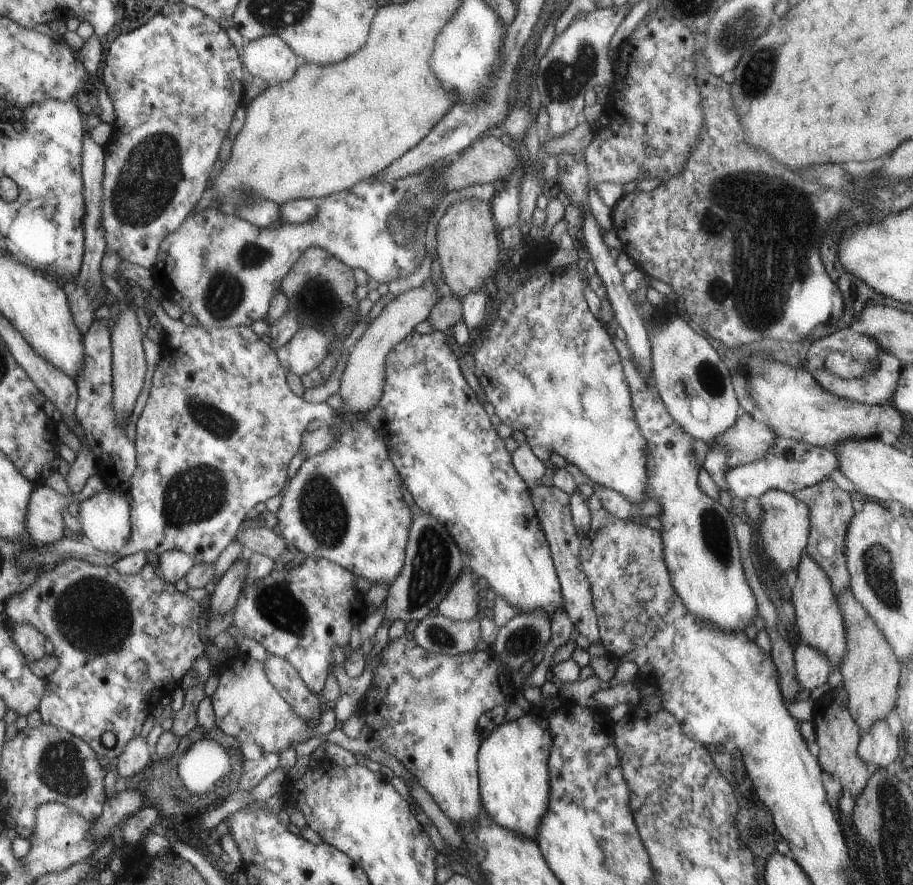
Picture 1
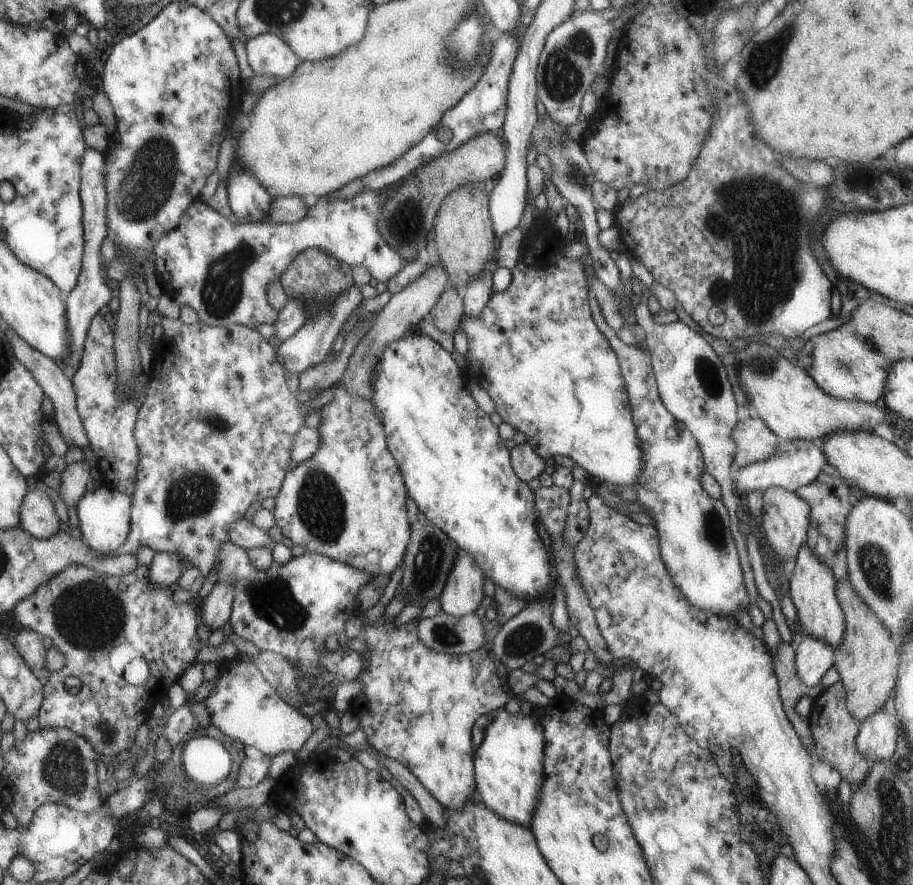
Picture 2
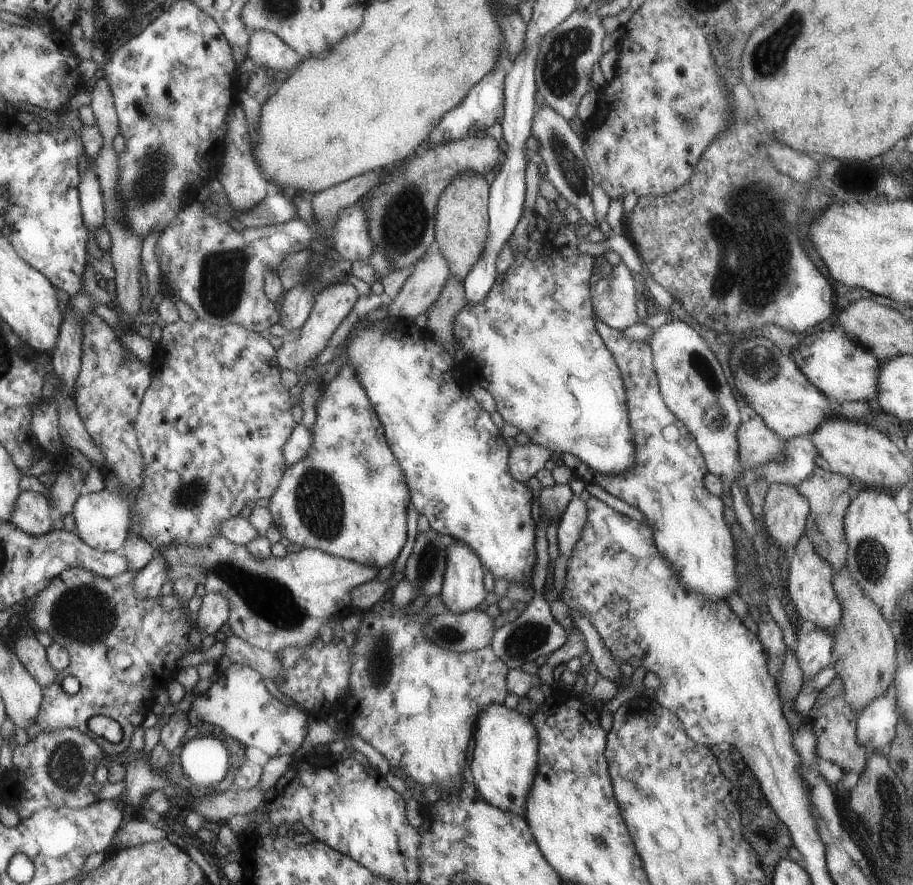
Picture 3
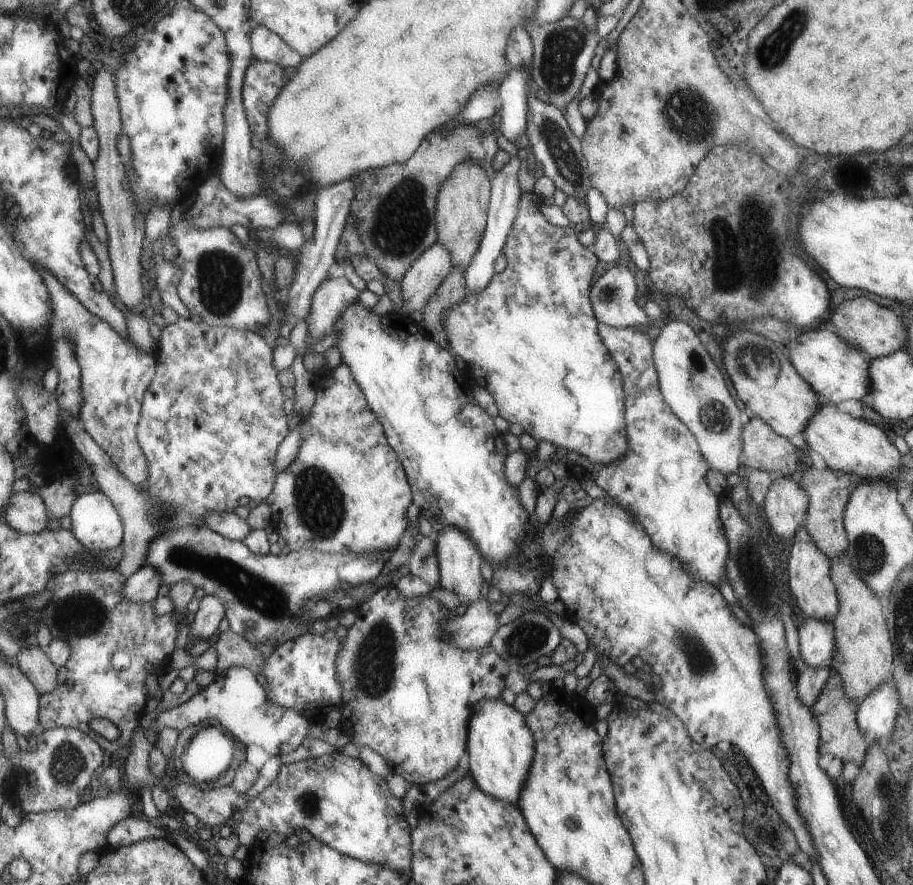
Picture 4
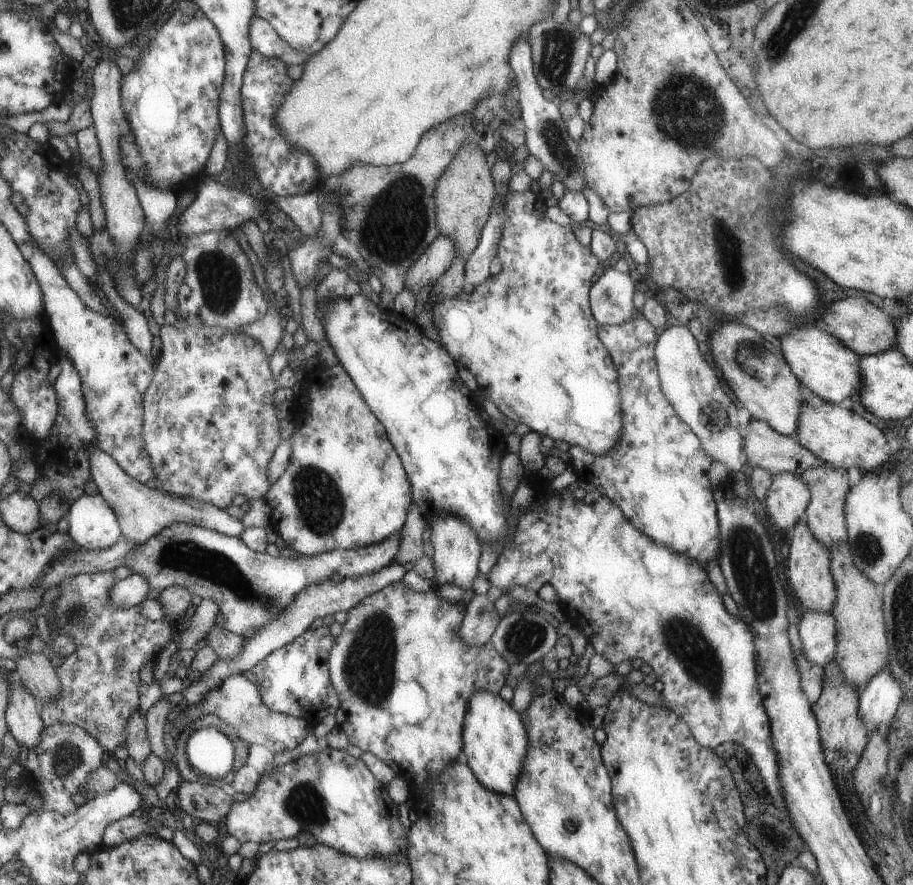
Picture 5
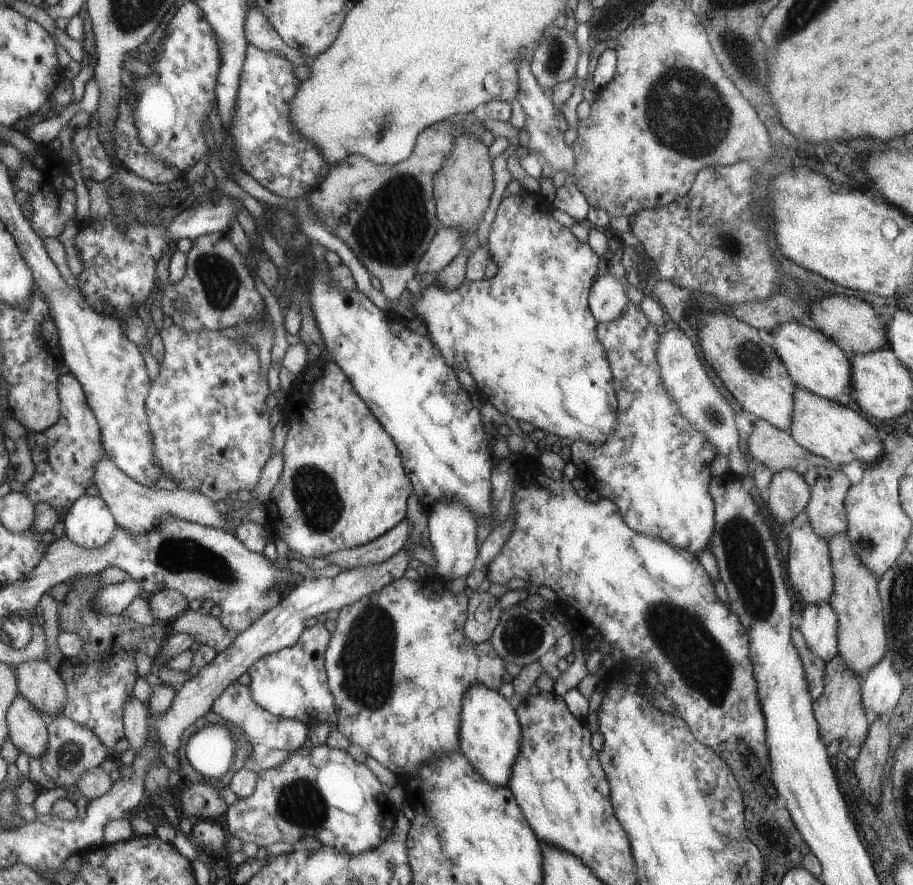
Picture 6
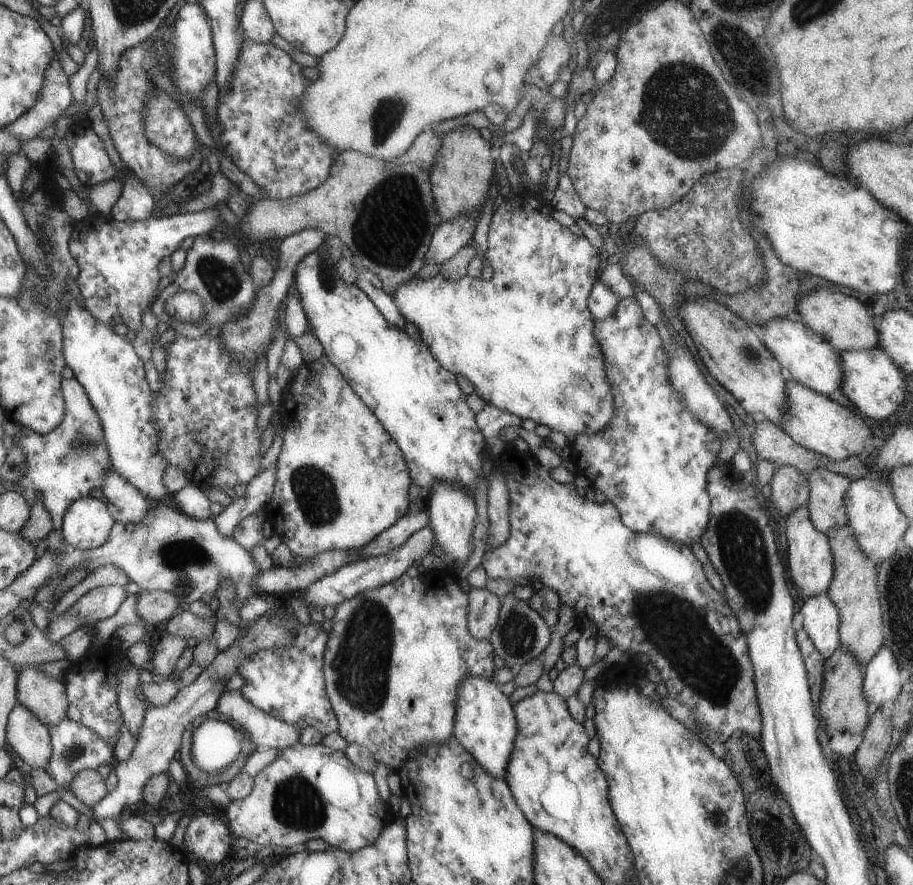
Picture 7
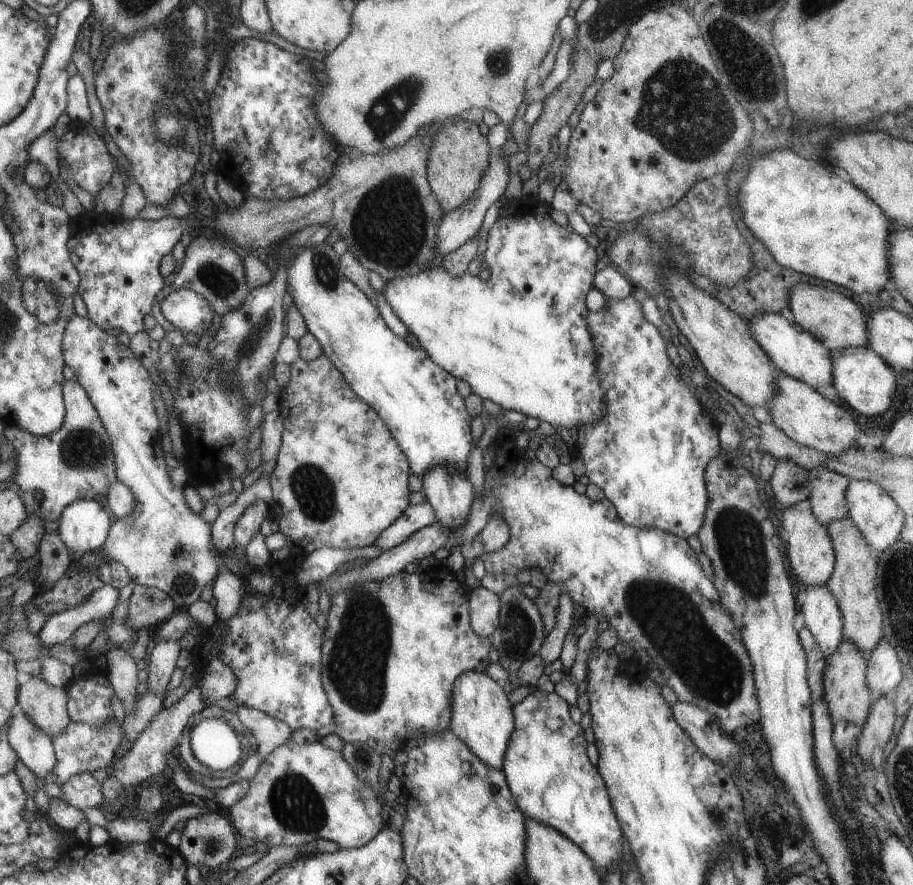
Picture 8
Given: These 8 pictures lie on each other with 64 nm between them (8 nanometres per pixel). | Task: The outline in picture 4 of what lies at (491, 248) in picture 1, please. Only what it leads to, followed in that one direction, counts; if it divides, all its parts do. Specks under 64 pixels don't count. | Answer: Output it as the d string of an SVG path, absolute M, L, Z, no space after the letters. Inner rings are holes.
M471 159L457 163L440 184L435 204L436 240L449 251L451 268L459 267L463 272L479 248L485 216L488 216L489 197L489 178L485 176L483 167Z

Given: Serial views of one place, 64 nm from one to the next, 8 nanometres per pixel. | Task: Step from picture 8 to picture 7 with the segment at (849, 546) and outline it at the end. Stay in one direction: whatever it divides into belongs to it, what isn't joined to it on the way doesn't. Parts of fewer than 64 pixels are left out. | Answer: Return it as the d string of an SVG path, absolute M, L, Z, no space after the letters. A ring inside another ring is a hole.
M848 524L826 530L832 549L834 570L832 582L826 593L840 608L840 641L842 647L854 656L859 666L867 664L875 657L883 644L884 632L881 632L881 617L877 591L875 590L875 566L858 547L857 538Z

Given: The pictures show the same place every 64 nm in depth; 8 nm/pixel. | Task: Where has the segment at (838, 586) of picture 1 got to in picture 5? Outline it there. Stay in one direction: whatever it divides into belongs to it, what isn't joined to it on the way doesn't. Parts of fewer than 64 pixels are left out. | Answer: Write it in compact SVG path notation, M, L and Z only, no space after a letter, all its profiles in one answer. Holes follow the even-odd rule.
M827 464L820 467L809 467L799 476L811 491L811 500L804 512L805 522L809 530L822 545L828 549L831 545L848 539L847 526L844 517L844 500L847 496L847 472Z

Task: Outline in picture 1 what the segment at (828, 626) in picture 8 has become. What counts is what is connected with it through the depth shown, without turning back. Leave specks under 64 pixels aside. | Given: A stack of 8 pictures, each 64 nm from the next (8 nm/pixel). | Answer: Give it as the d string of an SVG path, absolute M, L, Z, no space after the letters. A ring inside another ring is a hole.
M802 642L795 647L792 654L797 684L812 693L826 688L827 678L830 674L829 660L819 650Z

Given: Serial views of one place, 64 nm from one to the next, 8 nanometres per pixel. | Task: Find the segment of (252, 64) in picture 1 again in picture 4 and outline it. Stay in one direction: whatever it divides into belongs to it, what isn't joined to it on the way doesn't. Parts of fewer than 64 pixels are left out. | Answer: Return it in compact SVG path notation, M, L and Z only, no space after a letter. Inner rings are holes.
M254 26L250 37L255 59L277 63L281 68L298 67L305 59L266 26Z

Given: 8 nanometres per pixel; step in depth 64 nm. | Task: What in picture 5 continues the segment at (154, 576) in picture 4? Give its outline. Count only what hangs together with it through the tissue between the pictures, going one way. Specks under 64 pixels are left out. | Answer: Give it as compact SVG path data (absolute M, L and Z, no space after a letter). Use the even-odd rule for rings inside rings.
M131 573L121 579L110 592L110 610L126 609L138 605L146 597L148 582L143 576Z

